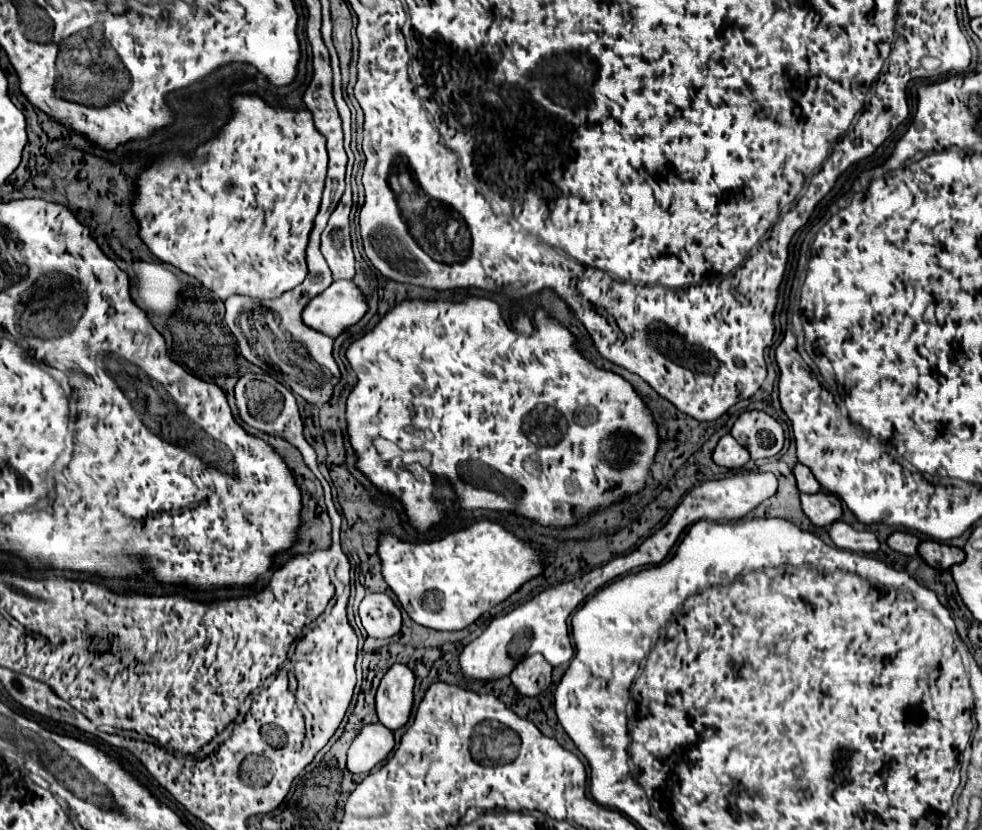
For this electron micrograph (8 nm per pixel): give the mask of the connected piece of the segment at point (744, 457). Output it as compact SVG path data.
M727 434L719 440L713 452L713 462L723 468L741 468L749 462L749 452L737 440L733 440L731 434Z

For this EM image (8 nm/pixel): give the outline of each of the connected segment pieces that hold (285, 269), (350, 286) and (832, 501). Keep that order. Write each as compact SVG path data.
M235 96L231 100L233 104L233 118L229 124L221 128L215 140L209 140L207 144L199 146L195 152L195 158L187 160L179 154L169 154L163 158L163 162L149 166L139 182L137 182L137 196L133 200L133 214L139 220L139 236L141 240L149 246L149 250L163 262L179 268L181 272L197 278L207 290L215 292L221 300L227 300L233 294L241 296L251 296L259 300L271 300L281 296L281 292L293 290L295 286L301 284L307 276L307 262L305 262L305 248L309 242L309 232L313 228L319 204L321 204L321 192L323 192L323 182L325 182L328 168L328 153L326 150L326 140L313 128L313 118L309 116L307 110L283 110L283 108L271 108L267 106L261 98L257 96Z
M351 280L333 282L303 310L303 322L331 338L357 324L369 310L365 294Z
M829 492L801 494L801 506L803 506L805 516L819 528L827 528L833 522L841 520L841 516L843 516L839 498Z

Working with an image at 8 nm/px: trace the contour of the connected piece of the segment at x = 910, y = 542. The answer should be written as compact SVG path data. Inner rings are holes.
M893 532L893 534L887 538L887 544L889 544L889 548L893 548L893 550L897 550L897 552L917 554L919 538L917 538L915 534L909 534L909 532Z

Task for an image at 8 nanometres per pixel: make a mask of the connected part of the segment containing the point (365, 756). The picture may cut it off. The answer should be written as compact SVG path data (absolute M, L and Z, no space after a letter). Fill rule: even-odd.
M365 726L347 750L347 770L351 774L367 774L373 766L387 758L393 746L393 732L385 726Z

